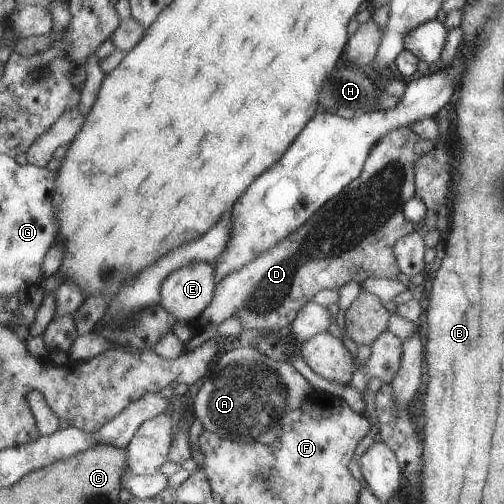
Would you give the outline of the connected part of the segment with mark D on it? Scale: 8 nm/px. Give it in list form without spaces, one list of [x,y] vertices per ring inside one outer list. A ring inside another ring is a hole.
[[[400,126],[382,136],[369,153],[363,172],[341,194],[329,200],[297,233],[290,234],[269,253],[262,254],[255,262],[221,281],[215,300],[211,301],[193,325],[196,335],[202,338],[209,336],[217,324],[231,317],[240,318],[243,330],[255,328],[261,333],[277,332],[285,326],[292,326],[302,308],[325,288],[341,288],[351,280],[362,284],[375,276],[399,278],[402,270],[394,253],[395,243],[406,234],[422,230],[420,224],[407,220],[403,204],[416,196],[417,161],[434,148],[435,141],[419,136],[411,127]]]

